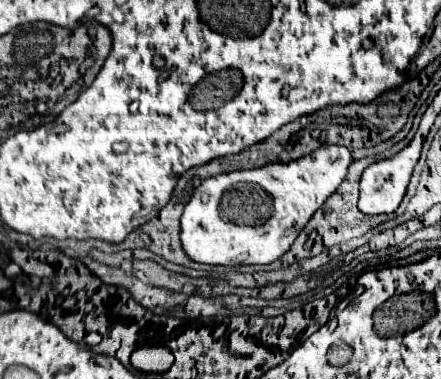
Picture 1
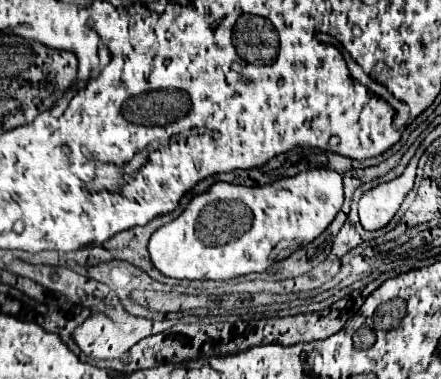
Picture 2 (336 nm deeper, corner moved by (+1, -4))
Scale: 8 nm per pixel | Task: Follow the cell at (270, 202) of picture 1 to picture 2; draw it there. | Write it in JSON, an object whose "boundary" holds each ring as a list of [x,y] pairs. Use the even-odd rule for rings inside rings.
{"boundary":[[[312,168],[312,170],[304,170],[300,172],[298,176],[290,176],[290,178],[282,178],[282,180],[276,180],[276,184],[266,184],[266,186],[238,186],[238,184],[228,184],[228,182],[216,182],[212,184],[206,192],[202,194],[196,194],[186,210],[172,222],[164,224],[162,228],[158,228],[152,238],[150,238],[150,244],[148,244],[148,250],[150,250],[150,258],[154,262],[154,266],[170,276],[170,278],[178,278],[178,280],[232,280],[232,278],[238,278],[238,276],[244,276],[244,274],[250,274],[250,272],[264,272],[268,270],[274,262],[290,256],[292,252],[298,250],[298,246],[302,244],[310,244],[316,236],[320,236],[328,224],[334,220],[334,216],[338,214],[338,210],[342,208],[342,174],[338,172],[330,172],[330,168]]]}

